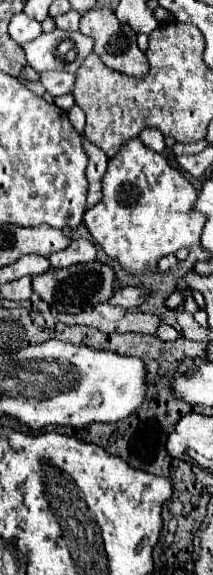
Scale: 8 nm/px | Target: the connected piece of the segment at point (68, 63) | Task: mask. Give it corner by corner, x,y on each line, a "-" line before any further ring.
54,30
50,34
38,36
24,46
28,64
36,72
58,70
58,72
76,72
84,58
92,52
94,40
86,38
82,32
62,32

